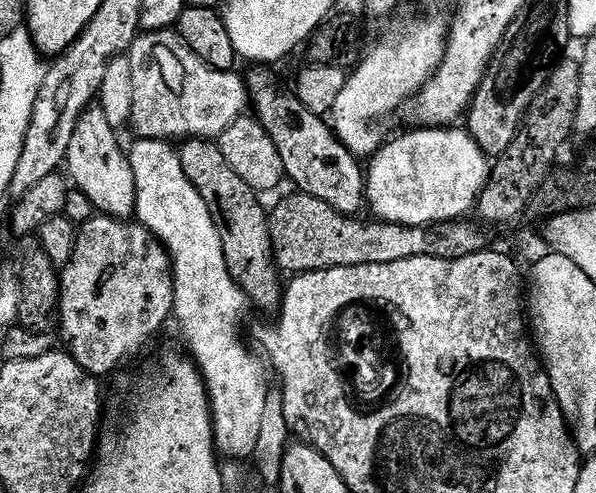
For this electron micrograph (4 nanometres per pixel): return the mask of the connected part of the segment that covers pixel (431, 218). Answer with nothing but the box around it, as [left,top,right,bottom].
[366,128,490,226]

